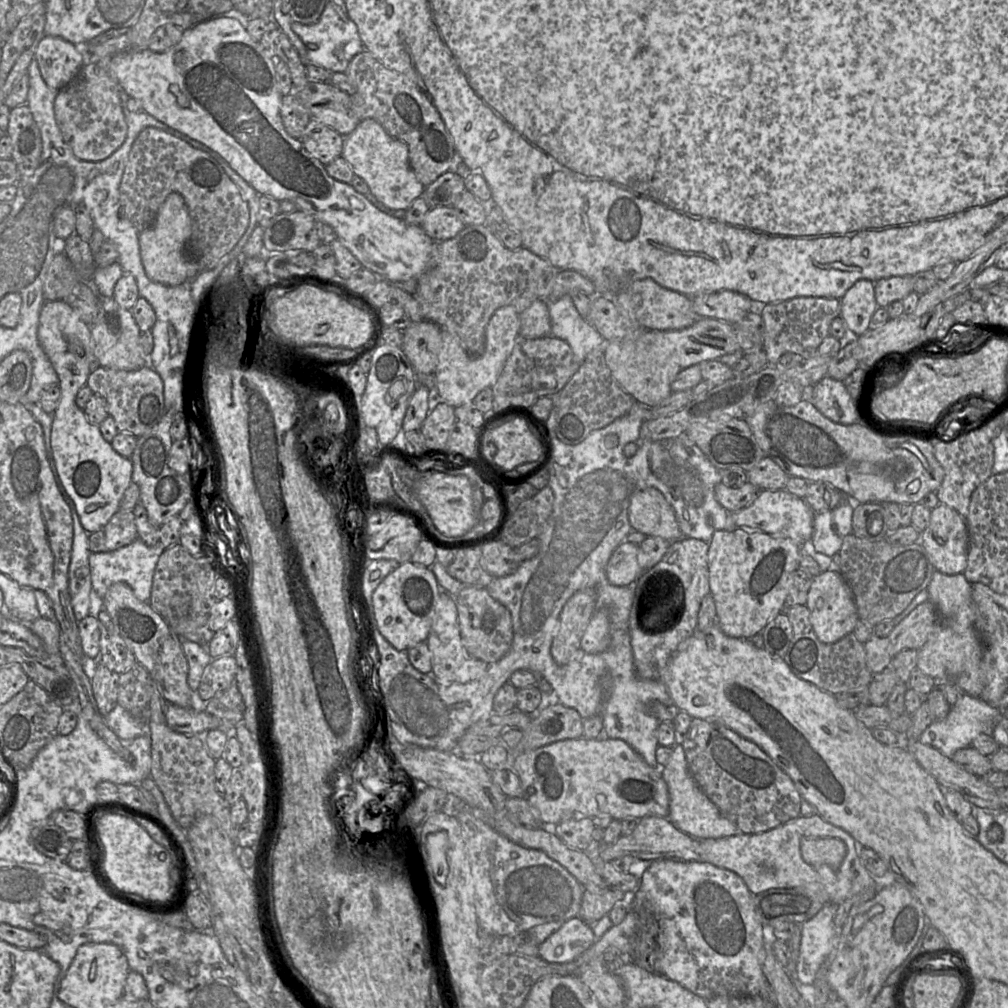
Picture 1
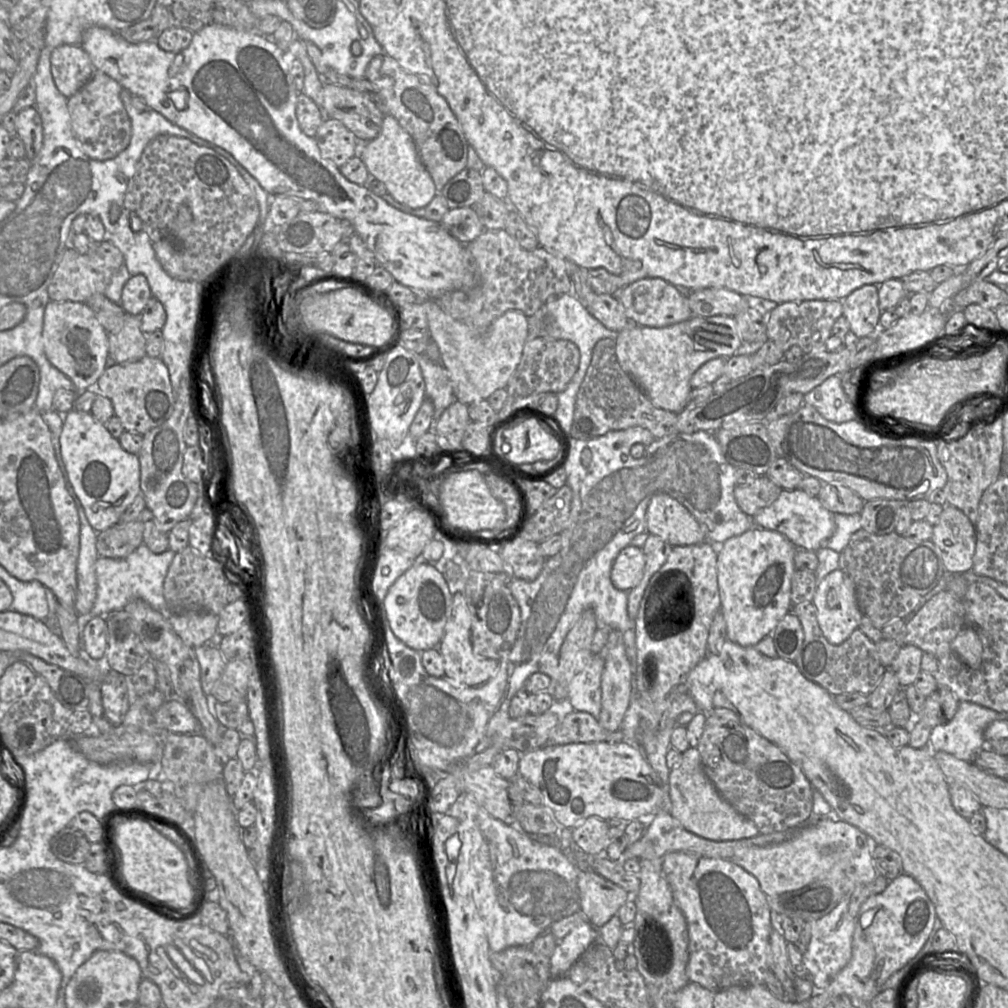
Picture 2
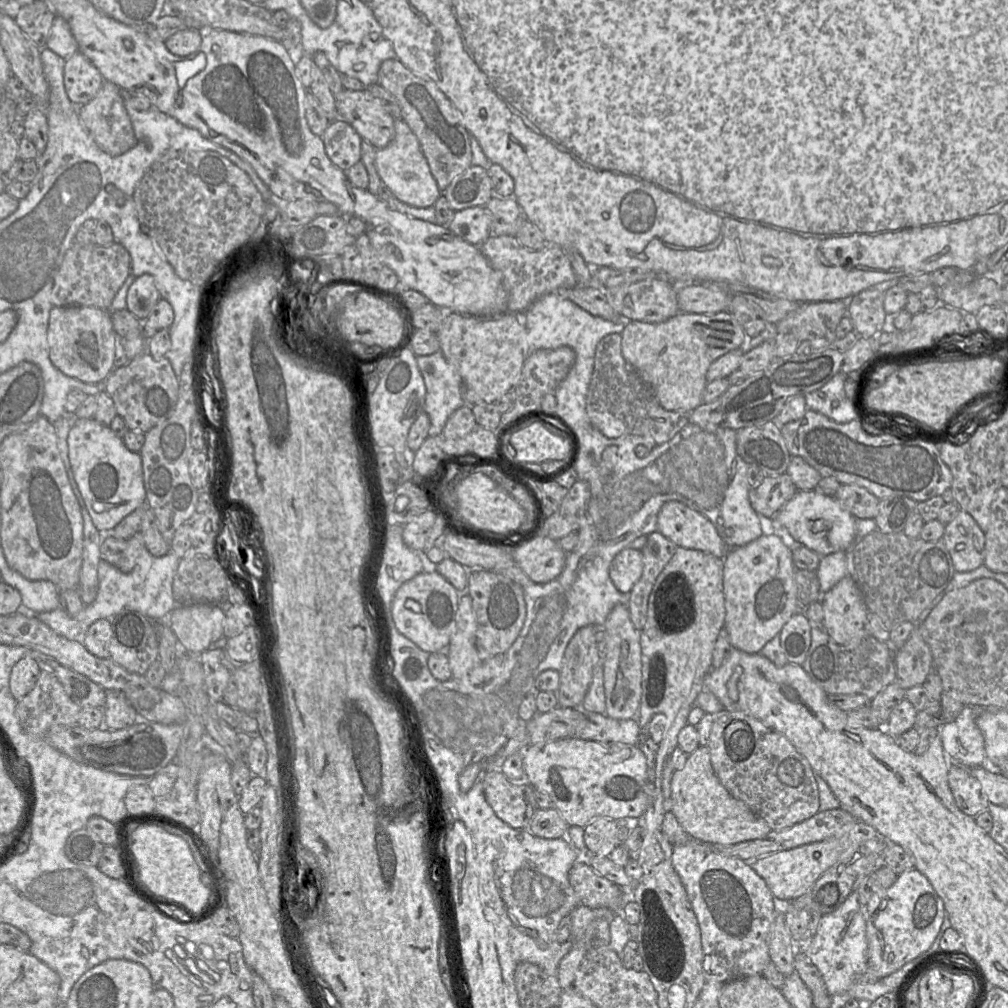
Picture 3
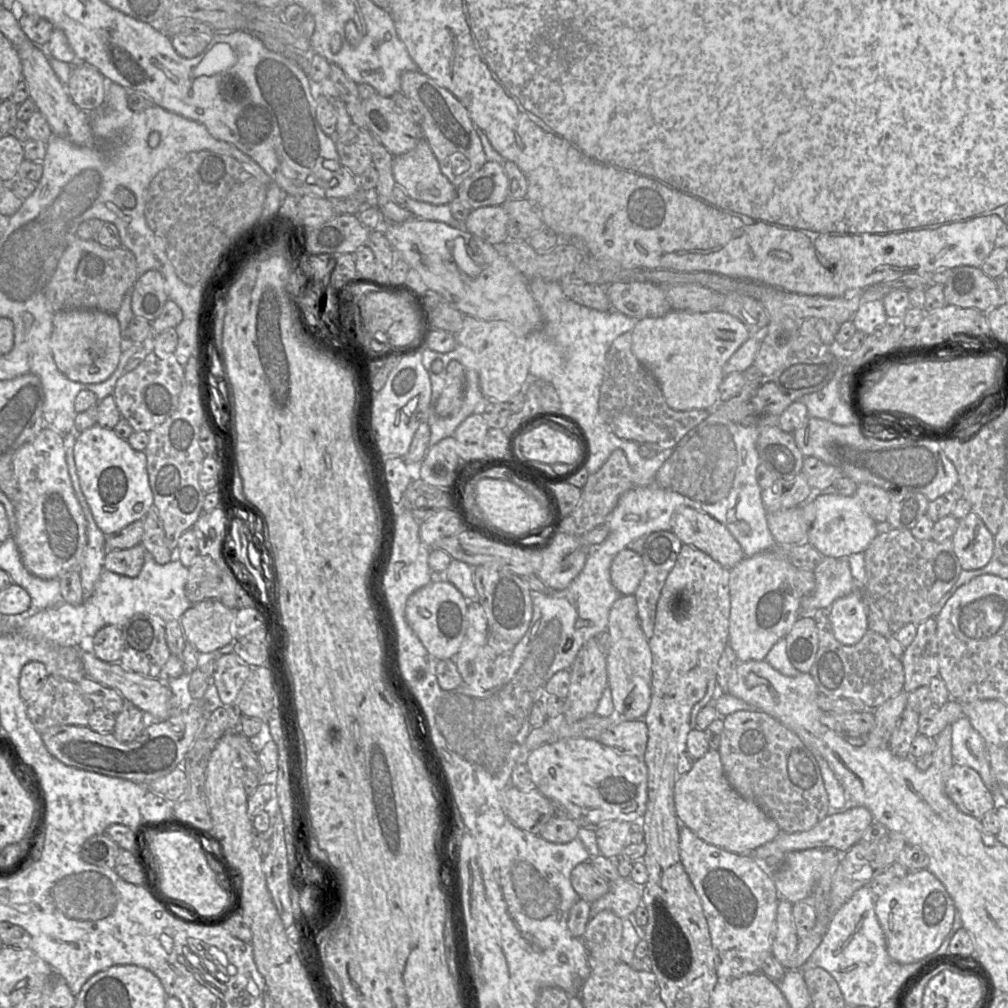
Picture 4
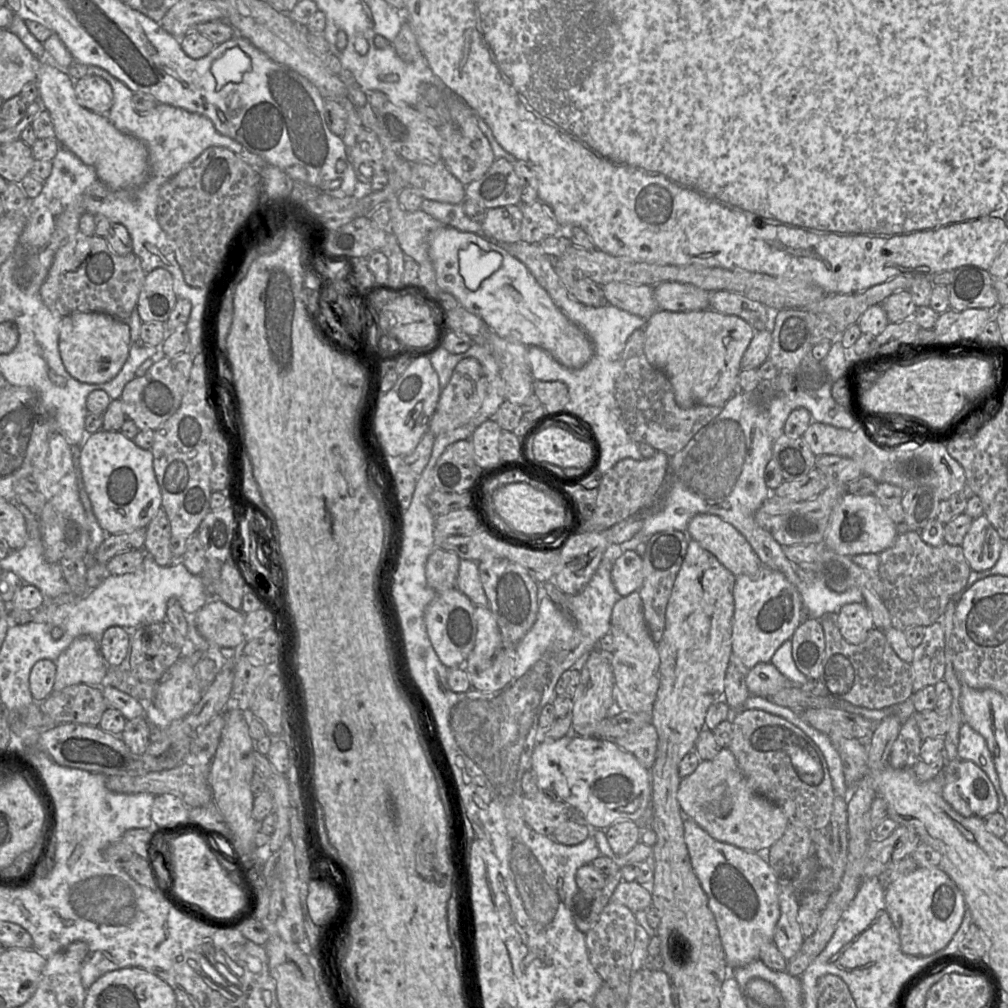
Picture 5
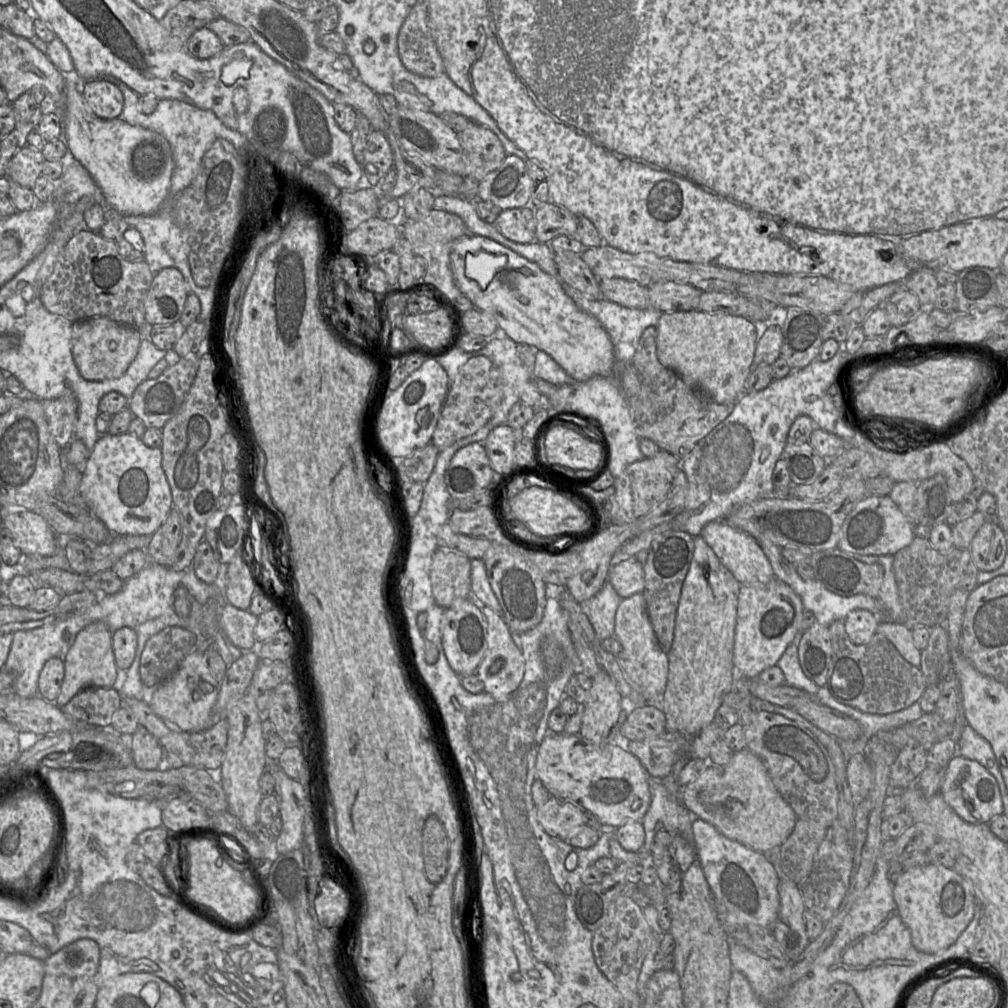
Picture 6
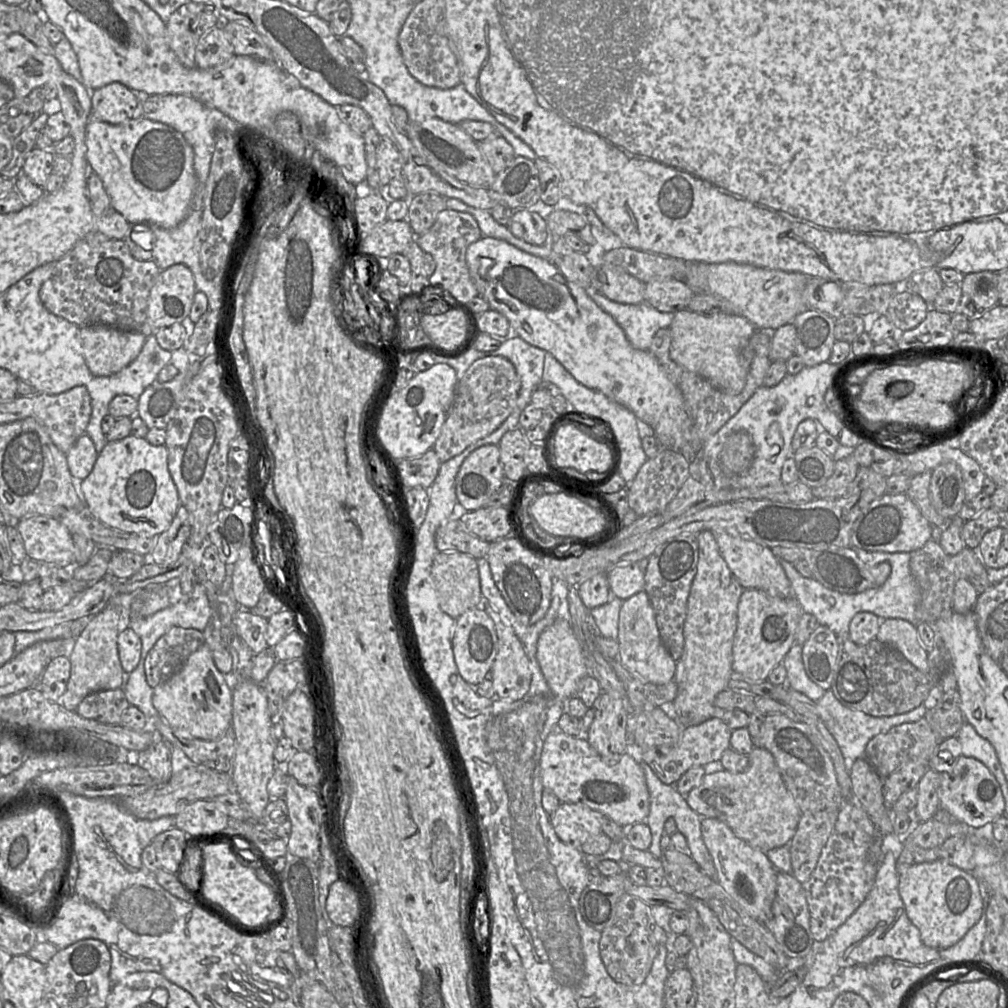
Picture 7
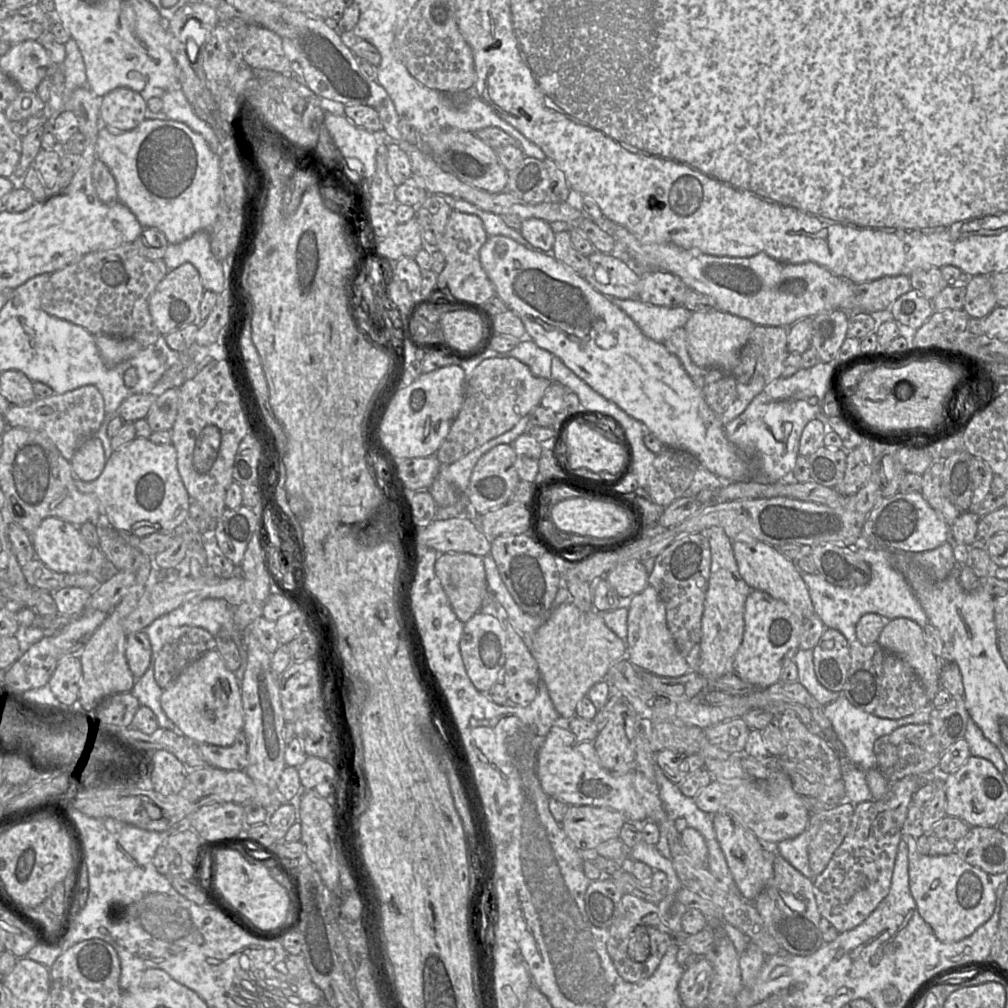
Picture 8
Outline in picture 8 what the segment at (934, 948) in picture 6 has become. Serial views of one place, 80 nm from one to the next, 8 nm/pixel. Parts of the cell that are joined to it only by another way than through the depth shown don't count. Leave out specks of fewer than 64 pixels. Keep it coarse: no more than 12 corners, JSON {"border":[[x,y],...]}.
{"border":[[908,845],[911,895],[939,941],[990,919],[995,882],[954,852]]}

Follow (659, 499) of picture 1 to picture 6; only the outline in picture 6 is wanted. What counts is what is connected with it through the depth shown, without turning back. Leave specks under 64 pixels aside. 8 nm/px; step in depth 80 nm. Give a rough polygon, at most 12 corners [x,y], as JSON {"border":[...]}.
{"border":[[725,520],[700,535],[741,585],[775,578],[758,541]]}

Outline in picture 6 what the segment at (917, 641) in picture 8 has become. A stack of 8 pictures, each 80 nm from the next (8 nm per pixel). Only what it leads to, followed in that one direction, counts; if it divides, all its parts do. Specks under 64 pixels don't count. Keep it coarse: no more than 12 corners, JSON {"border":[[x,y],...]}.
{"border":[[880,621],[884,635],[907,662],[920,666],[921,651],[911,629]]}

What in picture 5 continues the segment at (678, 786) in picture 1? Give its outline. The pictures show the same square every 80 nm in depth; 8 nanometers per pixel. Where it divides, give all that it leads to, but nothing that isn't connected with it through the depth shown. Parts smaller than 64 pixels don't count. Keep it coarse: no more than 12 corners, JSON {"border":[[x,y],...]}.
{"border":[[728,748],[681,778],[681,811],[712,838],[767,851],[790,825]]}

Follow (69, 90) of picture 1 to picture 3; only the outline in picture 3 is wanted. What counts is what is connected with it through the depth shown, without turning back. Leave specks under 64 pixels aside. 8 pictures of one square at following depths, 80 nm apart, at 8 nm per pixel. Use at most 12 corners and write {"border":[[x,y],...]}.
{"border":[[104,81],[77,107],[81,123],[106,154],[135,146],[120,88]]}

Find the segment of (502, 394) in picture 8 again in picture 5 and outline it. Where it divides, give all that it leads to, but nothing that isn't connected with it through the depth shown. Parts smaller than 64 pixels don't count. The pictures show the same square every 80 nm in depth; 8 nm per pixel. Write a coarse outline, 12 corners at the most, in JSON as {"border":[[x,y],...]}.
{"border":[[466,358],[442,390],[435,437],[466,425],[487,394],[479,361]]}

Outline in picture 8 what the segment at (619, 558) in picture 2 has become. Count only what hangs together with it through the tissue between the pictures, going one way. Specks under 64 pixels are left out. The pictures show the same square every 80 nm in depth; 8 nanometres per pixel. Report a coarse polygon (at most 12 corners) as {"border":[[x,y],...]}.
{"border":[[630,560],[609,571],[605,580],[629,600],[648,585],[641,562]]}

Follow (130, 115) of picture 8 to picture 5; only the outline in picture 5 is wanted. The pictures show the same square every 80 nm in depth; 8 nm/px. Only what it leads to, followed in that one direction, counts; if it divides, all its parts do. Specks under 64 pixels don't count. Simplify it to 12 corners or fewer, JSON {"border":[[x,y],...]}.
{"border":[[100,76],[74,82],[79,103],[106,115],[114,101]]}

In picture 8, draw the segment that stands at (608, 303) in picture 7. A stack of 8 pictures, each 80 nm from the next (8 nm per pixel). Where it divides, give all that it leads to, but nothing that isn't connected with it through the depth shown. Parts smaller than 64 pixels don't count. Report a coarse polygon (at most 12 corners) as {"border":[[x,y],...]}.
{"border":[[611,299],[649,339],[664,343],[692,312]]}

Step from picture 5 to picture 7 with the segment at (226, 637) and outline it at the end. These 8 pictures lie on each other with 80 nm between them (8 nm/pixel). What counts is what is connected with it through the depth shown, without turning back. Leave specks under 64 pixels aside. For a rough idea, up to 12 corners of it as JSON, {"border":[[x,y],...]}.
{"border":[[240,606],[237,635],[257,654],[269,647],[268,618]]}

